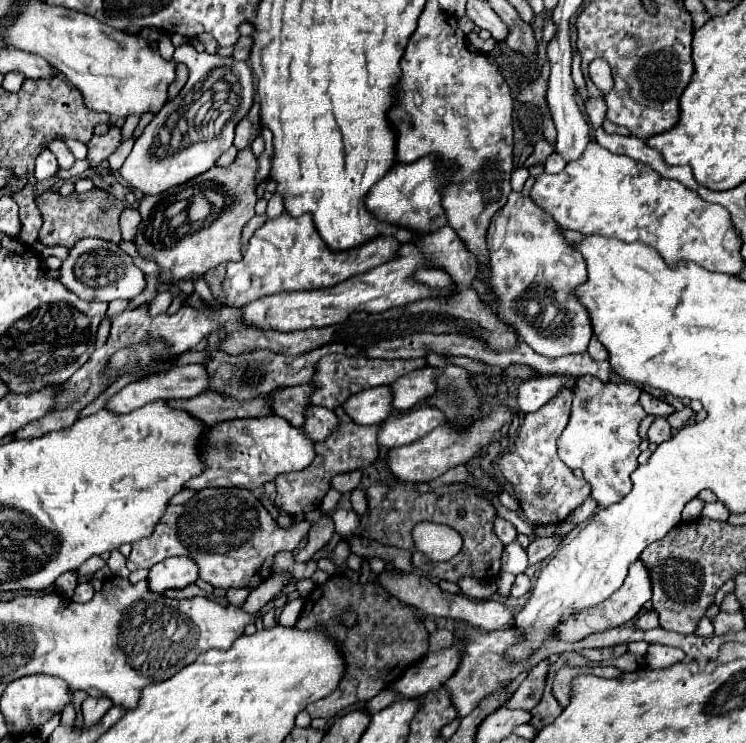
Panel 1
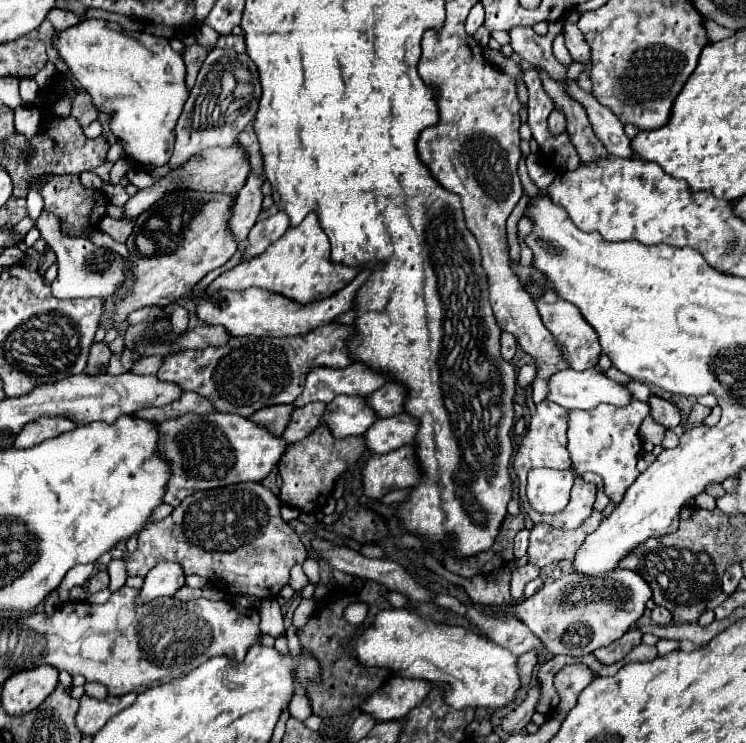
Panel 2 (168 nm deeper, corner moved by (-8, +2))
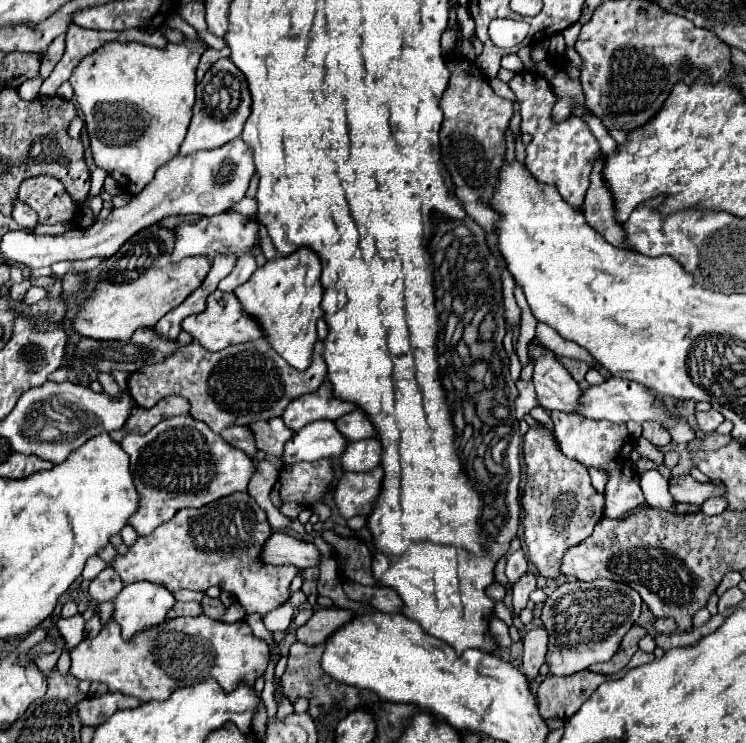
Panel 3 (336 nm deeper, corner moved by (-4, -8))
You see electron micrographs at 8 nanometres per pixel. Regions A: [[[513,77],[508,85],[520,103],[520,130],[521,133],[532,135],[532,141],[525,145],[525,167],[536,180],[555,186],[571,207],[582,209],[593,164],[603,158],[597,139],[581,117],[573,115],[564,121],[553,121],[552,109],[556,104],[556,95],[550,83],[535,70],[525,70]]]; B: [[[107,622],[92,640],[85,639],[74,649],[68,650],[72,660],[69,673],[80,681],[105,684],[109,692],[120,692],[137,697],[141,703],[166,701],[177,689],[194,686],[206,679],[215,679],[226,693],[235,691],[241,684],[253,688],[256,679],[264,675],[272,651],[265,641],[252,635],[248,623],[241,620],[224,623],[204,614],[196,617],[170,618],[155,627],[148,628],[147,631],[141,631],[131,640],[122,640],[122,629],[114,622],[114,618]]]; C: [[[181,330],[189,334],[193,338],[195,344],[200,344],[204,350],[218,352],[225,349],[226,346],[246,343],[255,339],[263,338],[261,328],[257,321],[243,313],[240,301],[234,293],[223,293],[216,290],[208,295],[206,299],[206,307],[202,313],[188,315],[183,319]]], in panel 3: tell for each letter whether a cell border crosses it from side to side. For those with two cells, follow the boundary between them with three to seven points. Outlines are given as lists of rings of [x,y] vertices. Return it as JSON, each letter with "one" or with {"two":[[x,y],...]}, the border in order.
{"A":"one","B":"one","C":"one"}

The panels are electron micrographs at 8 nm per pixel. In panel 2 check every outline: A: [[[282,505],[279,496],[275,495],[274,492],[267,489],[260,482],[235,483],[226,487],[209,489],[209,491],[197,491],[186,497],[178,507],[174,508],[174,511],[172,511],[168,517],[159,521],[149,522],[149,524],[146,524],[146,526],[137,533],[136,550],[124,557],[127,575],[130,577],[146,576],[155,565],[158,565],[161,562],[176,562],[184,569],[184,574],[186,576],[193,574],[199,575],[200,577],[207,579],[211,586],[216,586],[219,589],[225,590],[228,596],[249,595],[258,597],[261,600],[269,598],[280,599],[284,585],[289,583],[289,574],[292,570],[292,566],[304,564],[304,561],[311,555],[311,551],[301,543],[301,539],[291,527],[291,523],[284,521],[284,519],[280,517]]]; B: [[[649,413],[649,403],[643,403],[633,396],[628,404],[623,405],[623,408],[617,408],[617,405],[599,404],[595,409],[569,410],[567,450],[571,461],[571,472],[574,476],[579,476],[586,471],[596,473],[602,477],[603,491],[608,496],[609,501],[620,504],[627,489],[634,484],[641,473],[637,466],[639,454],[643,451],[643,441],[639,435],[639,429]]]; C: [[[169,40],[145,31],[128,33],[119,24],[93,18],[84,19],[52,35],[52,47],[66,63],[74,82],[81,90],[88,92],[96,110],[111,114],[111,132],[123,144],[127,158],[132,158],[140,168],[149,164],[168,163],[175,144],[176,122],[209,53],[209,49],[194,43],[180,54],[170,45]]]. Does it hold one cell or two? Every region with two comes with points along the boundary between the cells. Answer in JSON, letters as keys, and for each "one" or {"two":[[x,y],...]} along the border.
{"A":"one","B":"one","C":{"two":[[183,54],[184,83],[189,89]]}}

